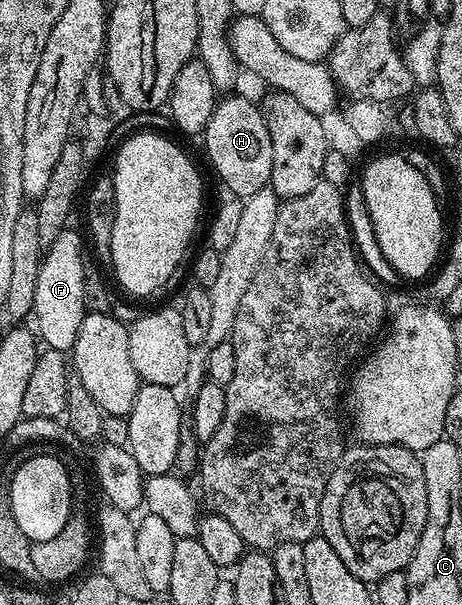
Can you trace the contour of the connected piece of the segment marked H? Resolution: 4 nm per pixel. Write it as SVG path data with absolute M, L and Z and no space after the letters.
M235 93L227 94L219 98L214 105L214 112L208 121L204 132L206 139L206 155L214 166L216 174L222 178L224 186L230 190L229 194L234 197L245 197L256 193L260 188L267 186L272 173L272 137L268 137L268 125L266 118L262 116L259 104Z

